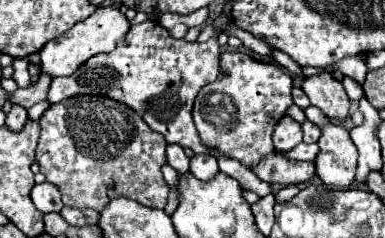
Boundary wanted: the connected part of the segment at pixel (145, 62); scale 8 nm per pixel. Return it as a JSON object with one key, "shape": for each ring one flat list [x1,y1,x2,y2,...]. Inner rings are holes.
{"shape":[[146,20,142,24,134,24,130,32,118,42,114,52,92,56,86,64,82,64,82,68,78,68,78,72,74,72,74,76,54,78,48,90,48,102,56,104,78,94,110,96,112,100,118,100,132,108,136,114,140,114,152,130,160,132,166,138,166,142,174,142,184,148,188,146,196,154,208,152,216,156,220,172,236,178,244,190,252,190,262,198,270,194,270,184,254,176,250,168,238,164,238,160,226,158,220,152,202,146,198,132,194,128,194,120,190,116,194,98,200,92,200,88,214,82,220,74,220,54,222,52,216,38,210,38,204,44,176,40,168,34,164,26]]}

